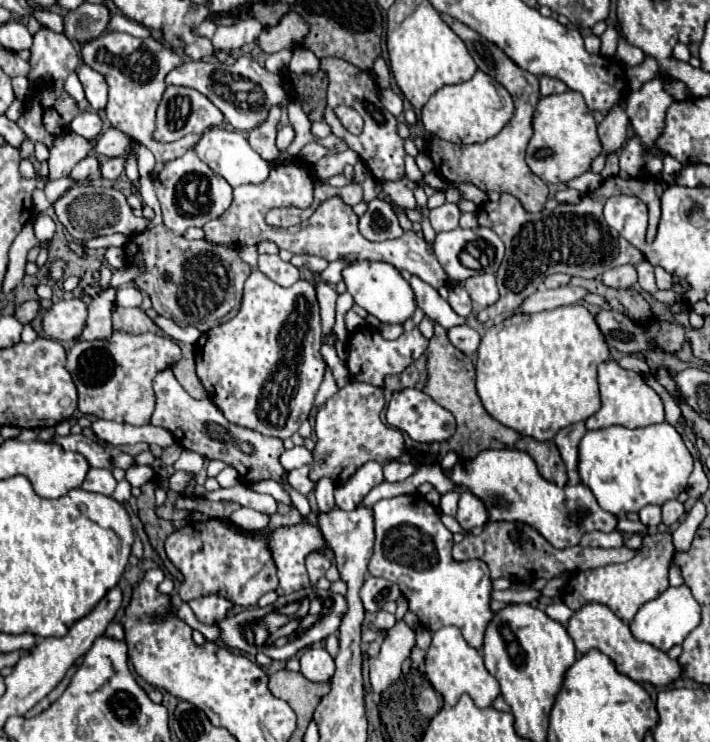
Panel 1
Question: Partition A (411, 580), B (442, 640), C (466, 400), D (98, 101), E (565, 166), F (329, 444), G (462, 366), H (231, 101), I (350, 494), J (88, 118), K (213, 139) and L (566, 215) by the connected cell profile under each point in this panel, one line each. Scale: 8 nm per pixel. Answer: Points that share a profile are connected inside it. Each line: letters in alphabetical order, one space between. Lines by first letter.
A
B
C G
D
E
F
H
I
J
K
L

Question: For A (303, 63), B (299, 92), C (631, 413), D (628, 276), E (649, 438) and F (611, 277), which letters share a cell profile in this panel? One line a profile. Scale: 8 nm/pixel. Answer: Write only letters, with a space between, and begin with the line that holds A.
A
B
C
D F
E

